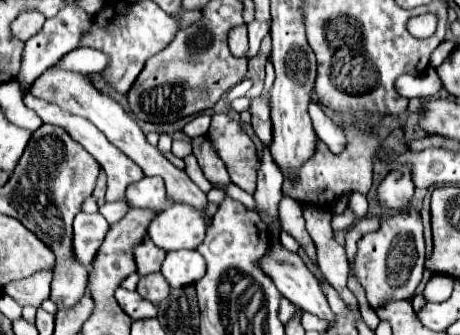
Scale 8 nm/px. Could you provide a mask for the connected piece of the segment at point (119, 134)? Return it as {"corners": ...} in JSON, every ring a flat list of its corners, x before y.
{"corners":[[52,67,46,73,42,73,36,83,30,87,30,93,46,103,56,103,60,109,64,109,70,115,78,115,88,119,90,123,94,123,106,137,110,143,114,143,120,151,124,151,136,165,140,165,140,169,144,171,144,175,160,175,166,183,166,193,170,201,182,201,188,205,196,205,196,207,204,207,206,203,206,193,200,191,200,187,196,187,196,183,178,167,174,167,160,151,158,147,150,145,146,141,144,131,138,127,138,121,124,111,124,107,112,99,110,95,104,95,102,91,98,91,94,87,94,83,90,81,88,75,78,73,78,71,66,71,60,67]]}

